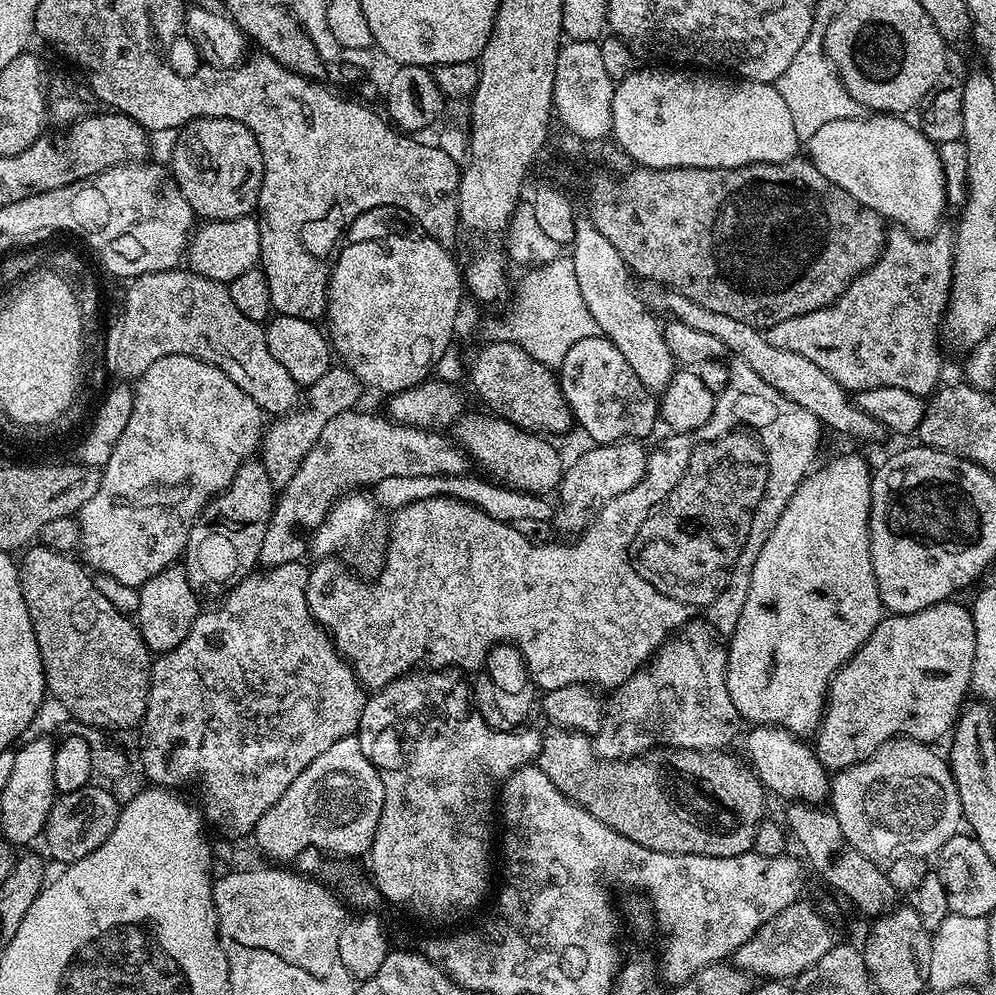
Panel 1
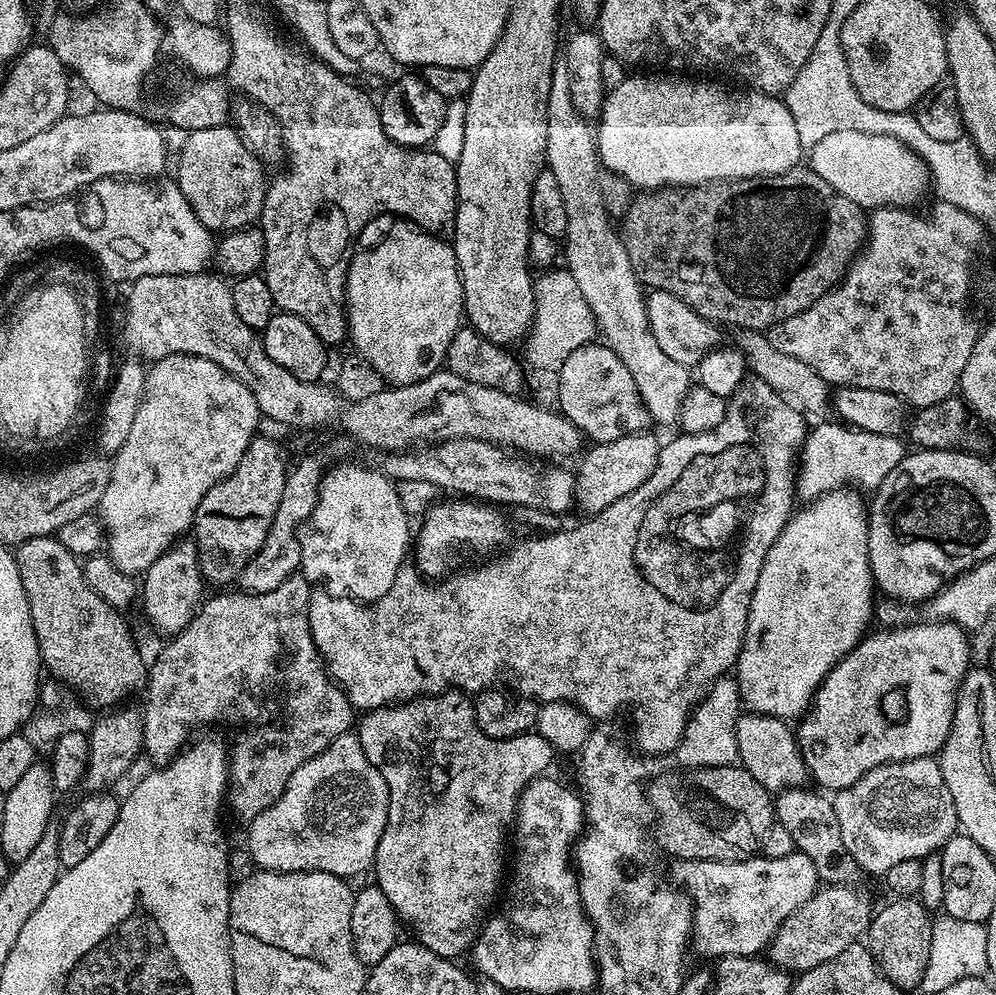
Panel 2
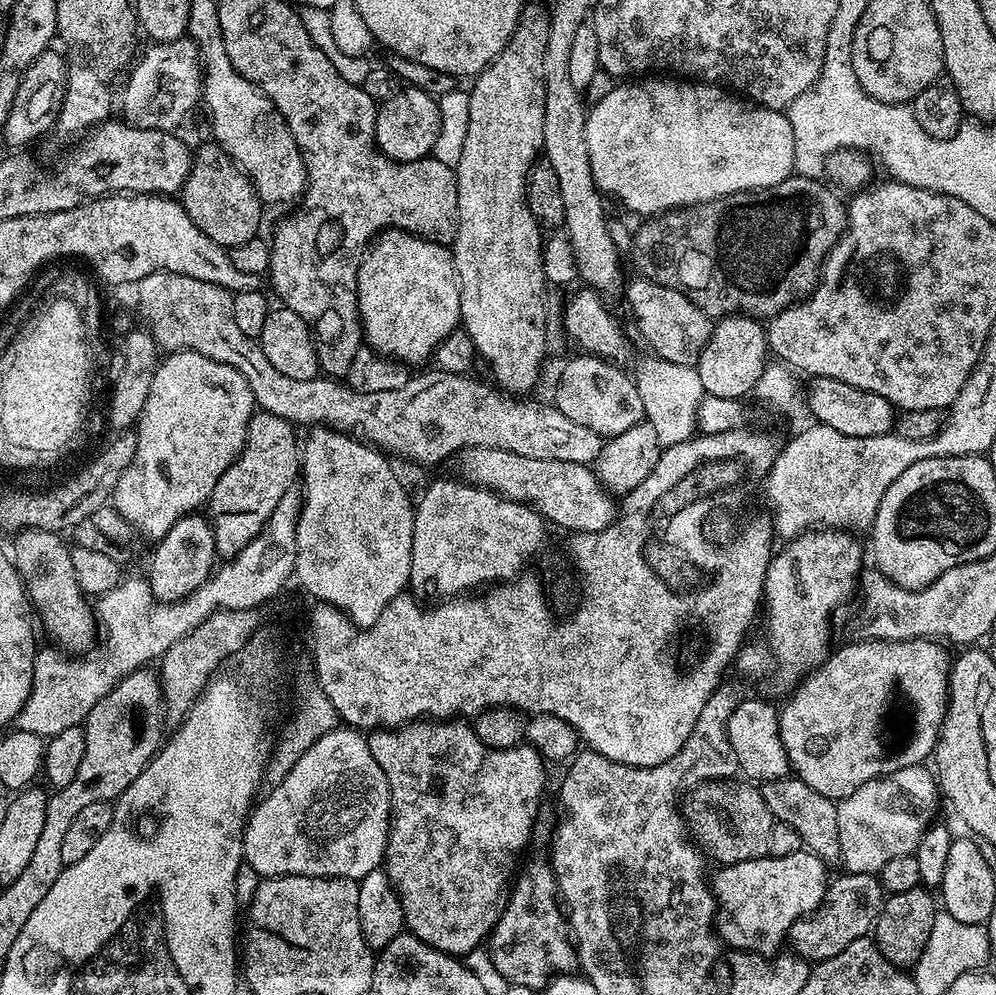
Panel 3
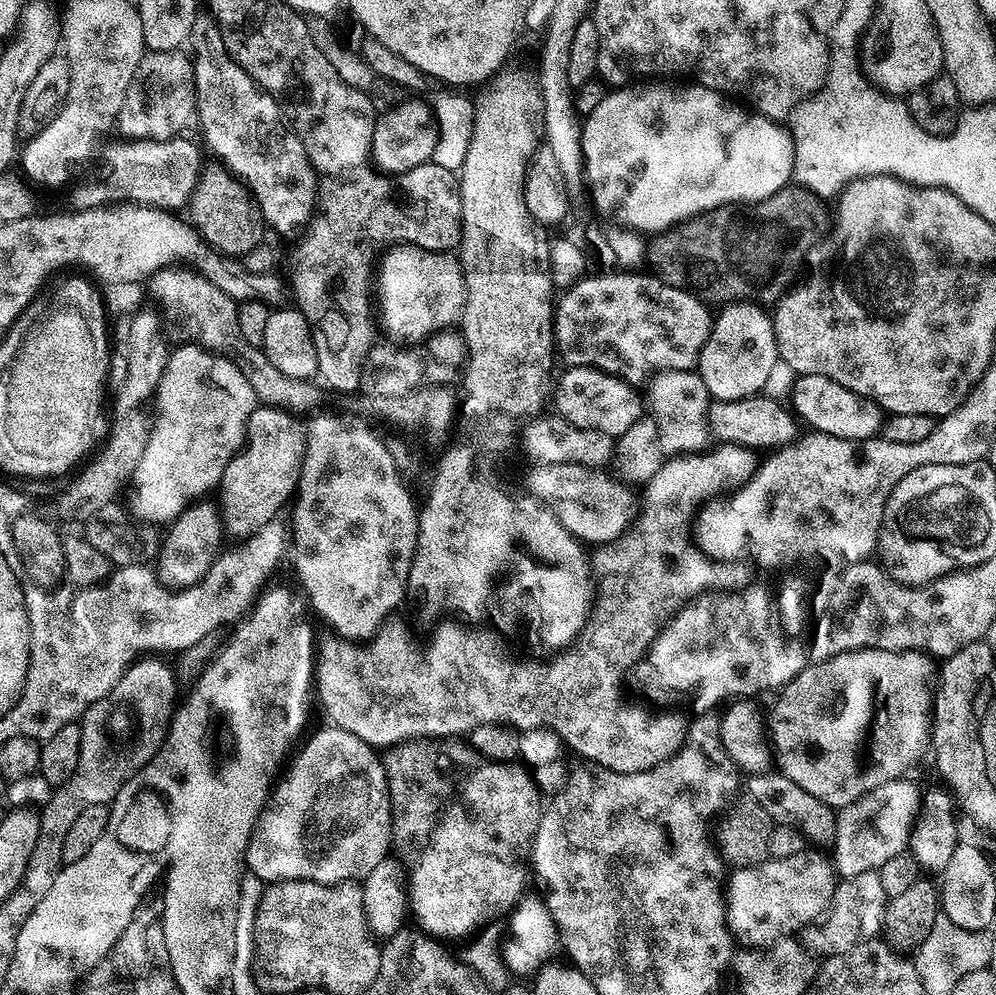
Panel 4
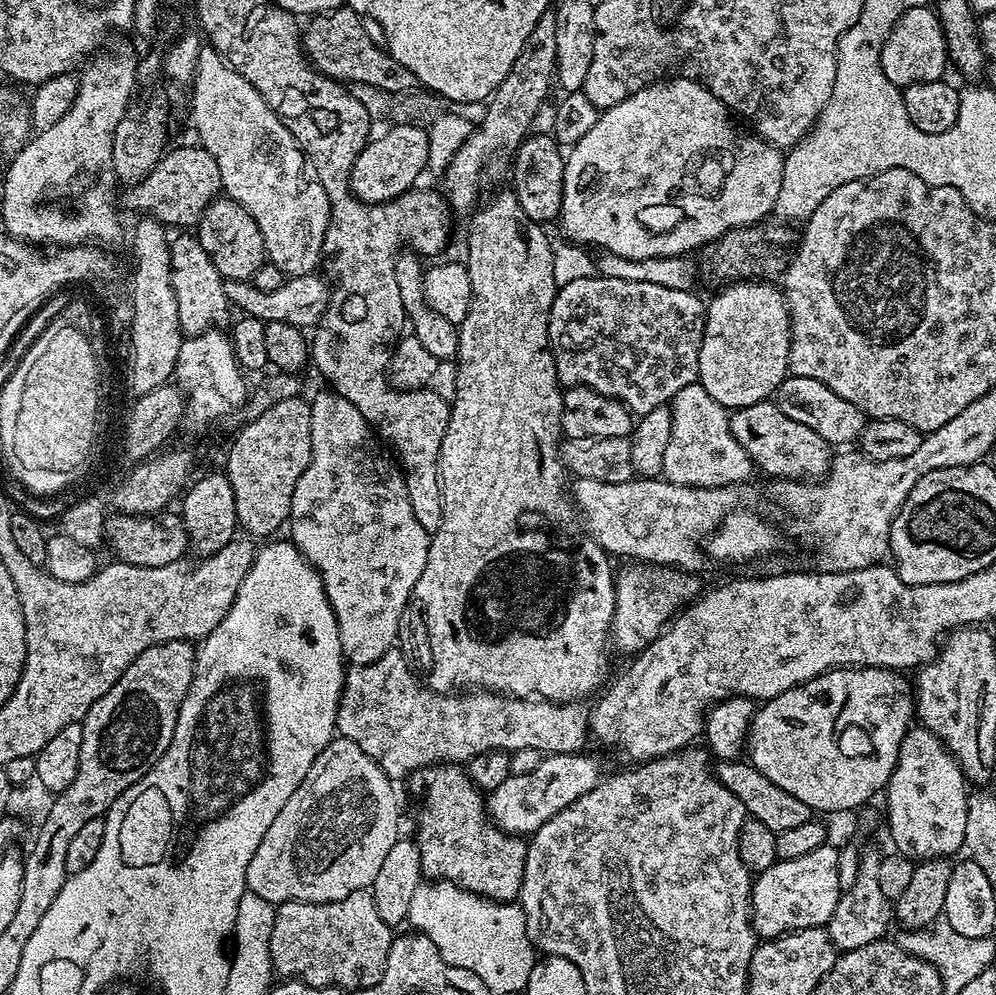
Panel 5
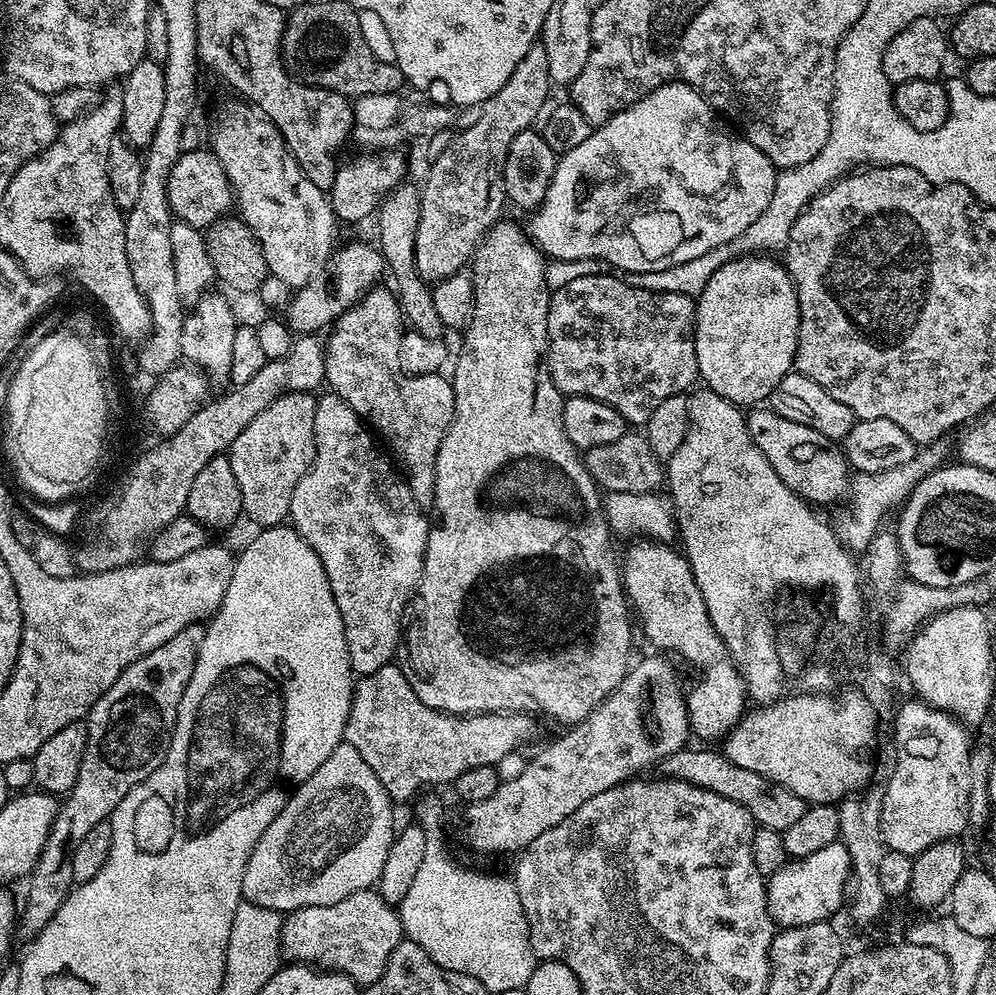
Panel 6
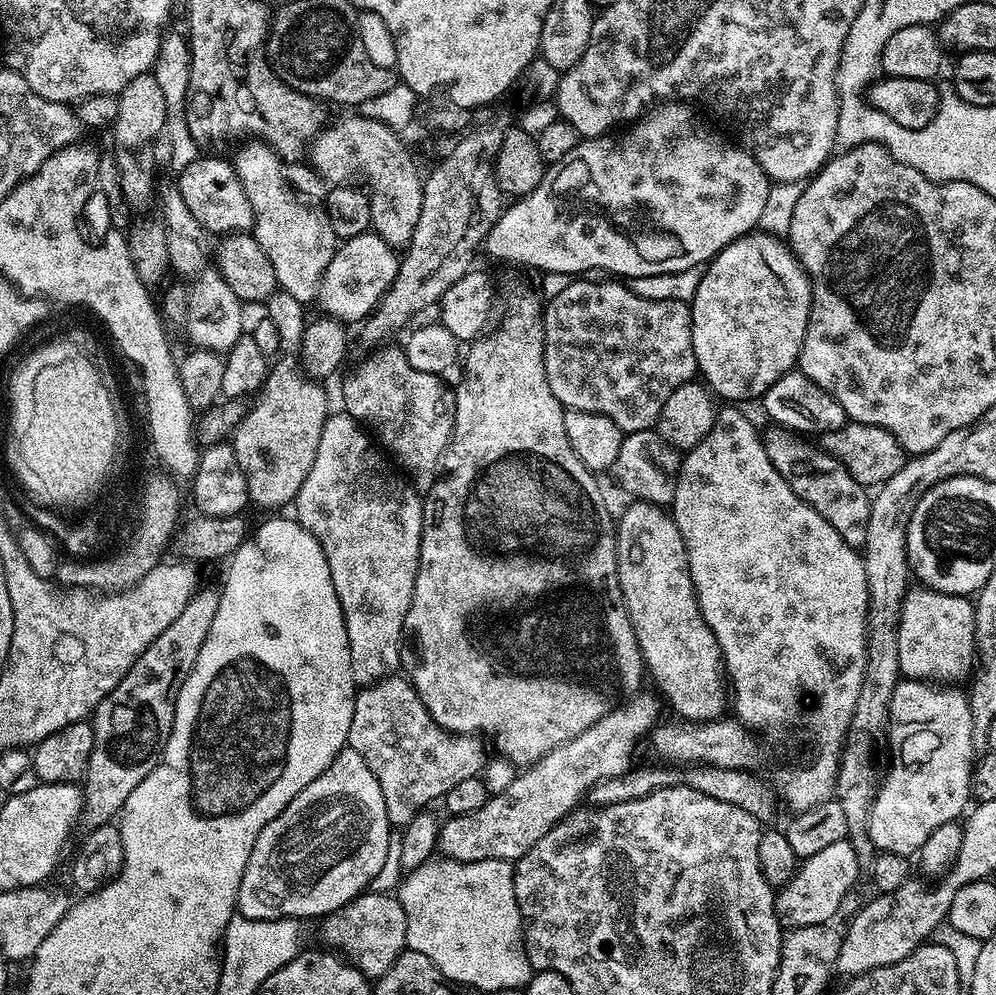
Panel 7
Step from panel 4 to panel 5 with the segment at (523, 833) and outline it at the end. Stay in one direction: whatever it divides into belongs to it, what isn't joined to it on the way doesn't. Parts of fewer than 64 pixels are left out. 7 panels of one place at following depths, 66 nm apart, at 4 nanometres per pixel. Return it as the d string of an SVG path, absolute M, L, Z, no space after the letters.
M441 762L431 765L419 773L418 779L424 787L424 797L420 800L420 813L416 816L414 839L420 851L421 873L428 878L454 882L460 888L476 892L488 900L515 901L522 886L528 840L503 832L492 823L486 811L485 797L479 788L472 785L467 771L459 763Z

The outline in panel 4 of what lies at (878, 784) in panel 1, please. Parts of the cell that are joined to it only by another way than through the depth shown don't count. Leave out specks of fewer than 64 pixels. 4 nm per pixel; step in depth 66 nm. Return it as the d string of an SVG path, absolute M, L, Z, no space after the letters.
M901 778L883 783L850 806L839 809L832 843L832 861L841 879L877 871L887 859L907 849L909 834L922 799L921 791L907 780Z

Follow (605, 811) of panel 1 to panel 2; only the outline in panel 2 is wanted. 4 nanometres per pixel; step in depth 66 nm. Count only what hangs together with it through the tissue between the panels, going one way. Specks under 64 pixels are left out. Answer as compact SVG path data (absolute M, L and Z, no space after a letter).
M727 764L726 766L718 766L717 768L693 768L680 776L660 776L652 784L652 789L647 789L646 795L654 813L654 828L660 833L657 834L656 840L670 852L677 861L681 860L717 860L718 862L734 862L735 860L747 860L748 857L757 855L762 846L762 838L766 838L766 830L770 830L770 826L774 823L774 796L767 788L762 786L762 782L758 782L758 778L754 778L754 774L750 774L743 766L736 764Z

